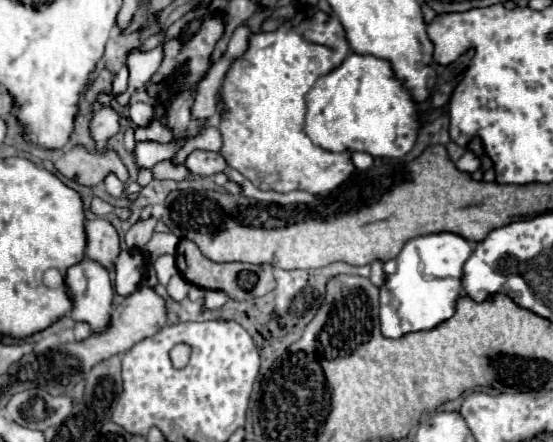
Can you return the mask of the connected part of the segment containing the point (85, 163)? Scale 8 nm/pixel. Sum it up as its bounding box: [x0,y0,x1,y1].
[56,145,128,187]

